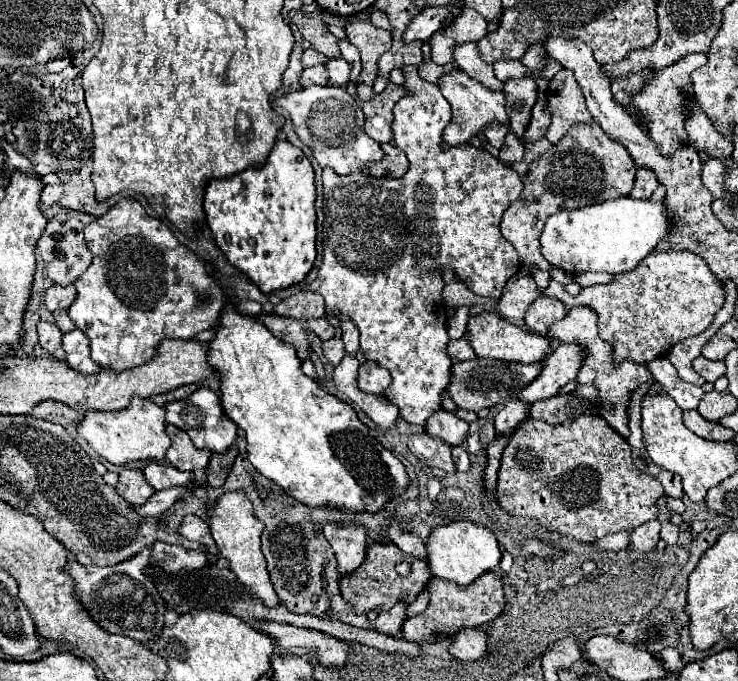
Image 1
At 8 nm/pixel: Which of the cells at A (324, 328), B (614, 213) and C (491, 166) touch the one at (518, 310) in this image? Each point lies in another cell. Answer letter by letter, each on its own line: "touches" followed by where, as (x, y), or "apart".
A: apart
B: touches (635, 266)
C: touches (506, 283)

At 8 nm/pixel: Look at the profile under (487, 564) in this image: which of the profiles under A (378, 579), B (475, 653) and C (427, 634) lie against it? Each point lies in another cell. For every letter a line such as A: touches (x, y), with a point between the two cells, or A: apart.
A: touches (428, 568)
B: apart
C: touches (461, 584)

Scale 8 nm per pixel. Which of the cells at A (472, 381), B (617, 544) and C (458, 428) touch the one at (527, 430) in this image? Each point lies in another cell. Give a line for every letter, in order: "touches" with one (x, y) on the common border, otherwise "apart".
A: apart
B: touches (613, 532)
C: apart

